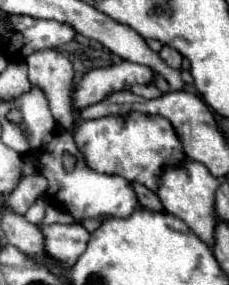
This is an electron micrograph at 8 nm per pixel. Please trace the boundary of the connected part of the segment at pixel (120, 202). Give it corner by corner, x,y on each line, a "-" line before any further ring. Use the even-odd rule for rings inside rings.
56,133
56,137
46,145
46,149
40,153
40,173
48,179
48,199
58,203
76,221
82,221
84,217
128,217
128,213
138,207
138,199
130,181
120,175
104,175
90,169
76,141
72,139
72,133
-
66,151
76,157
76,169
72,173
66,173
62,167
62,155

